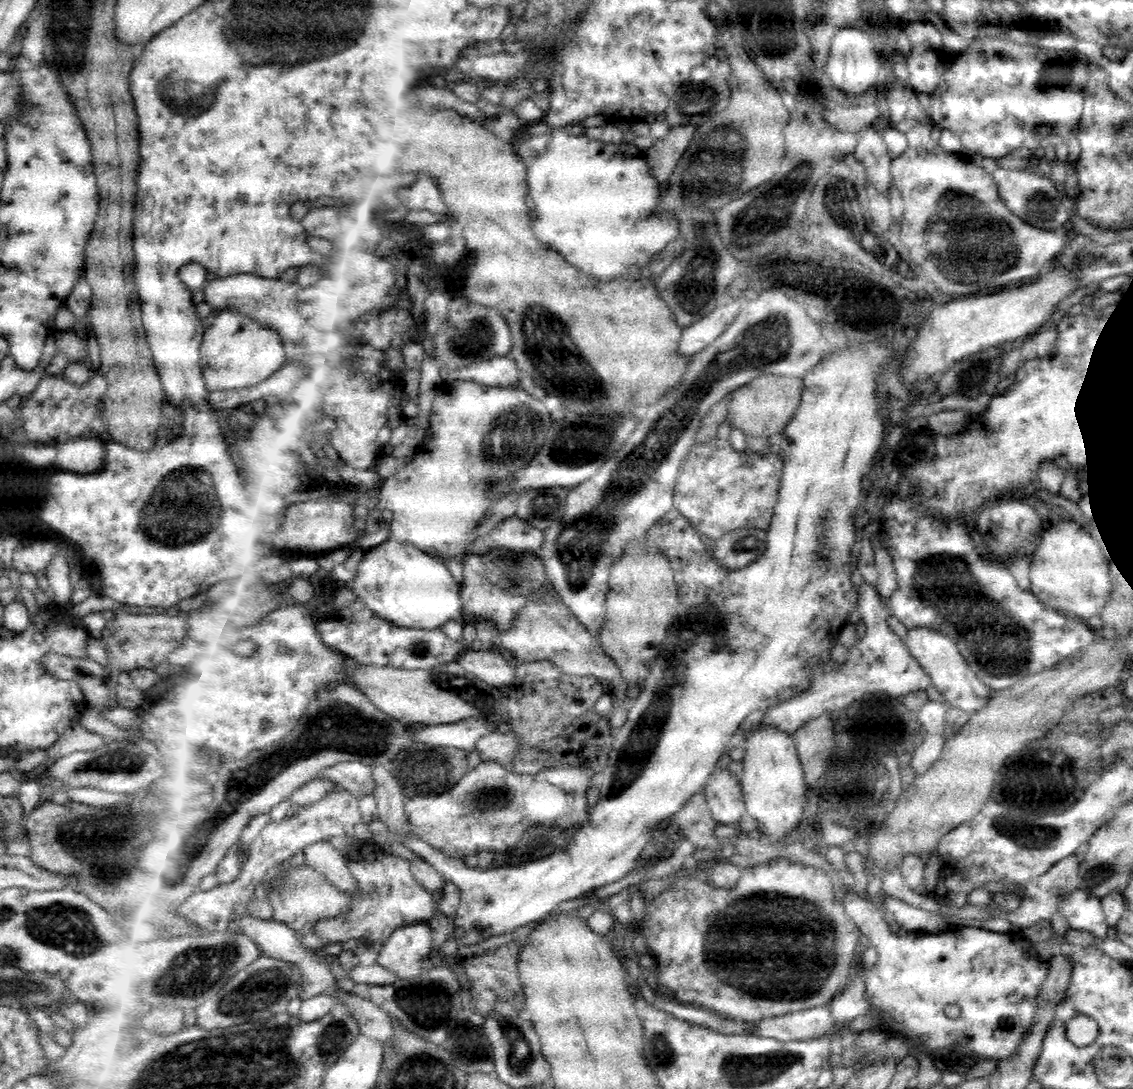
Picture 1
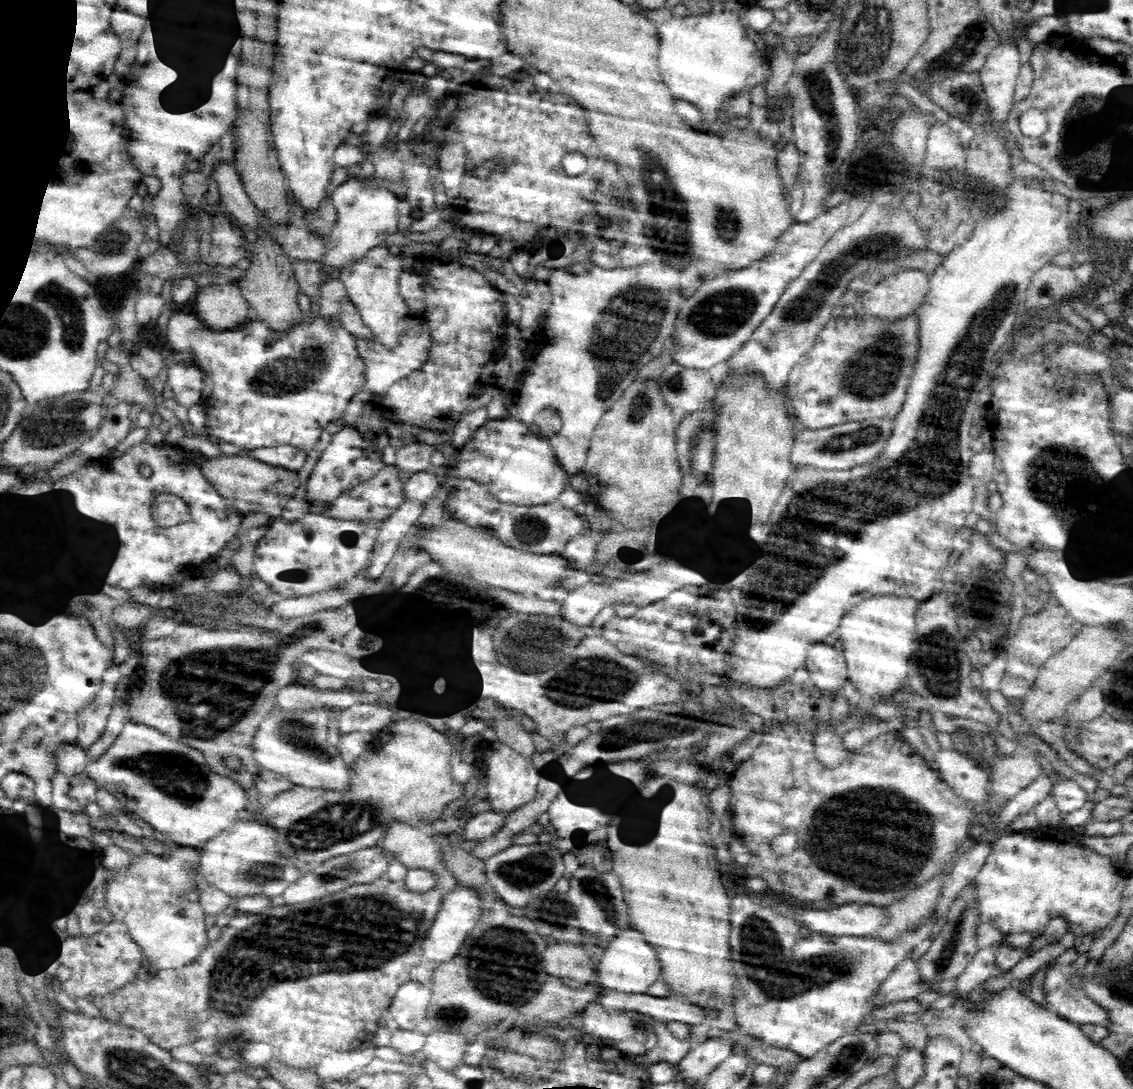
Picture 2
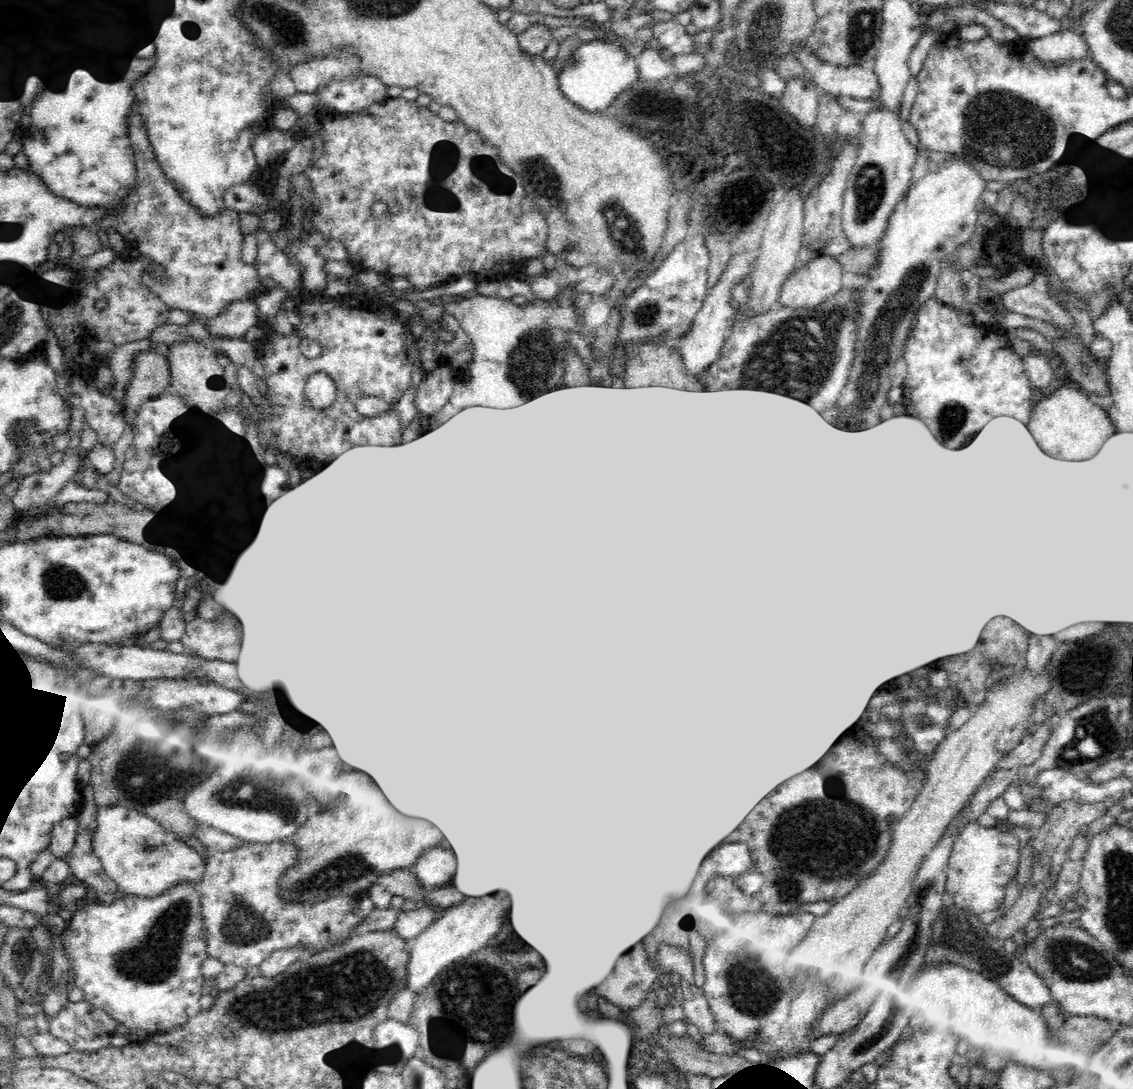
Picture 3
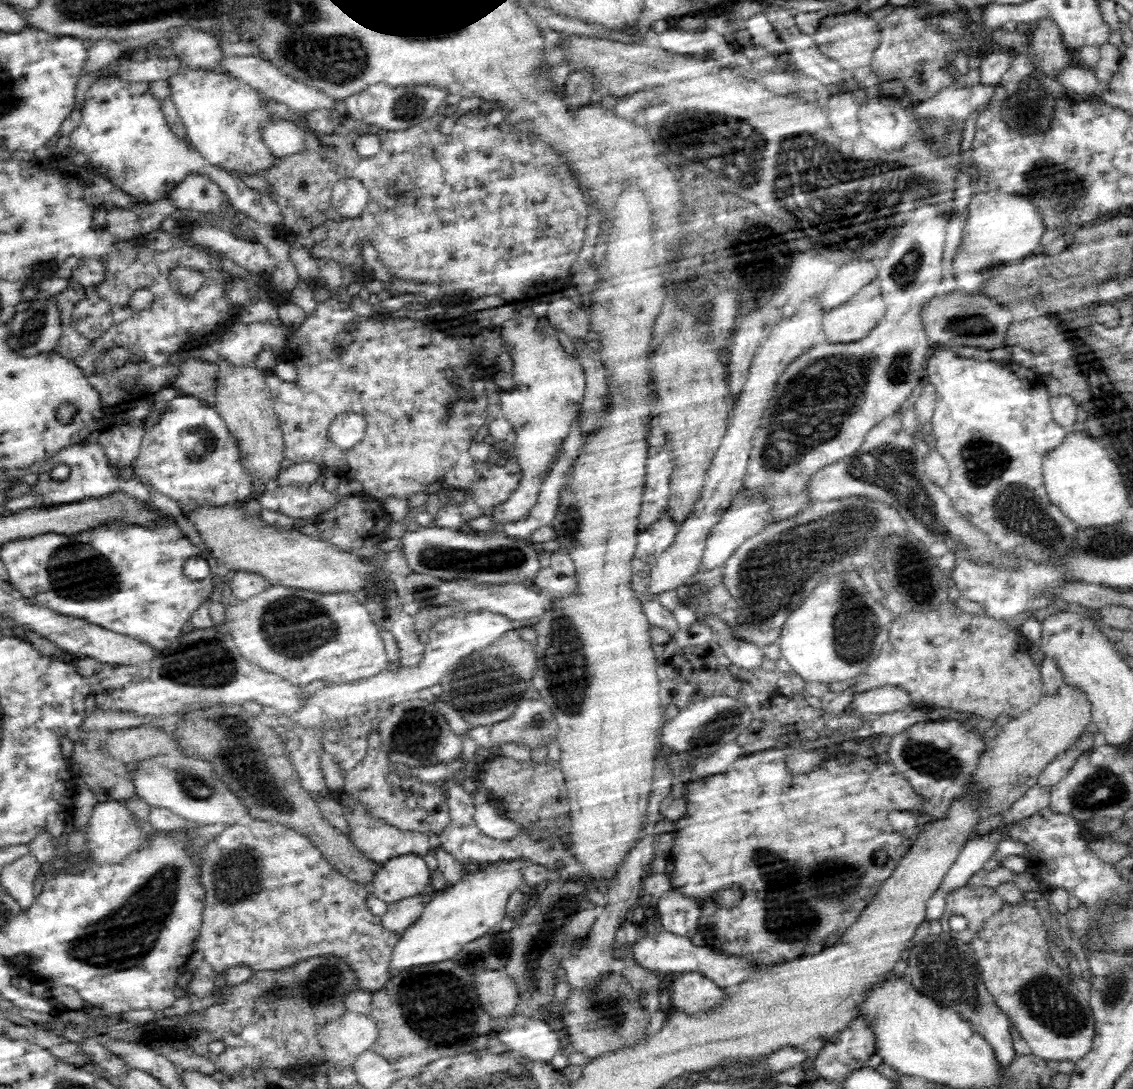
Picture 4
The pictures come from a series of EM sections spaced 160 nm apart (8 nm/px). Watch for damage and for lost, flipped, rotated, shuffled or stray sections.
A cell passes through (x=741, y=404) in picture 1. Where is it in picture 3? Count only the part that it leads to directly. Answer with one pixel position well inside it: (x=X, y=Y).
(x=821, y=279)

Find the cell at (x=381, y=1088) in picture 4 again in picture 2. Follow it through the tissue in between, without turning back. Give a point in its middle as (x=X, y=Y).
(x=449, y=1050)

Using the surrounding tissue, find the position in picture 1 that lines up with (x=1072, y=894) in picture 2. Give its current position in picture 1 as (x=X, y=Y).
(x=974, y=990)

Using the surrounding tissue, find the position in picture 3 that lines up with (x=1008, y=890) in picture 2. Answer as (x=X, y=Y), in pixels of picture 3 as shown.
(x=966, y=883)

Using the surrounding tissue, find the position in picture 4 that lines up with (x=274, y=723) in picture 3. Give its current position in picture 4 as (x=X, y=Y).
(x=285, y=728)

